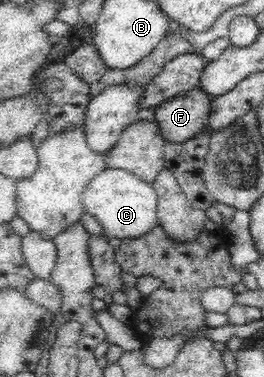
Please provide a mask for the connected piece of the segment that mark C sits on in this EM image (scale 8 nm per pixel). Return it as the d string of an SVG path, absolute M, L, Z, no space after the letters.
M108 167L90 181L82 193L82 204L87 214L101 224L105 235L119 237L141 237L158 224L157 190L153 184L140 180L131 170Z

